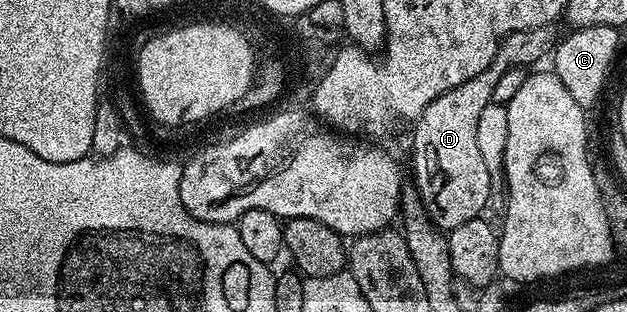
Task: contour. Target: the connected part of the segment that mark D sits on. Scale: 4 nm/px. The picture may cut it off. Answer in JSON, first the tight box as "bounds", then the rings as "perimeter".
{"bounds":[413,22,563,230],"perimeter":[[[554,22],[544,24],[538,28],[528,28],[527,30],[515,30],[501,39],[495,50],[495,58],[491,58],[491,66],[475,78],[467,78],[467,82],[455,86],[455,90],[447,90],[439,94],[423,110],[423,114],[417,117],[413,128],[413,180],[421,201],[425,207],[425,212],[429,216],[430,222],[442,230],[452,230],[463,226],[463,222],[471,222],[482,215],[481,212],[489,204],[489,195],[493,192],[493,180],[489,177],[489,164],[485,161],[485,156],[481,153],[481,115],[485,112],[485,107],[493,104],[495,85],[507,70],[518,66],[530,66],[537,64],[541,59],[552,57],[554,48],[557,47],[562,35],[563,28],[560,23]]]}

